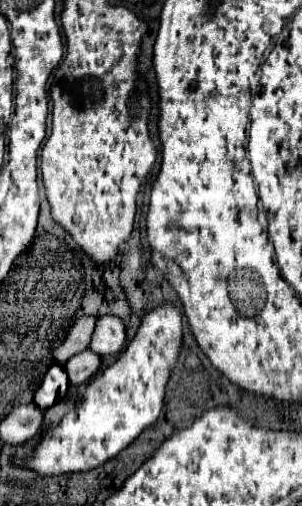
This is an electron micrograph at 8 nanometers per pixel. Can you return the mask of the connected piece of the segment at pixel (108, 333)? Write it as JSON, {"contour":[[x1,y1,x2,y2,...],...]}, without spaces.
{"contour":[[104,315,104,317,98,317,96,331,88,347,100,357,118,355,118,351,124,347,124,339,126,339,124,323,114,315]]}

